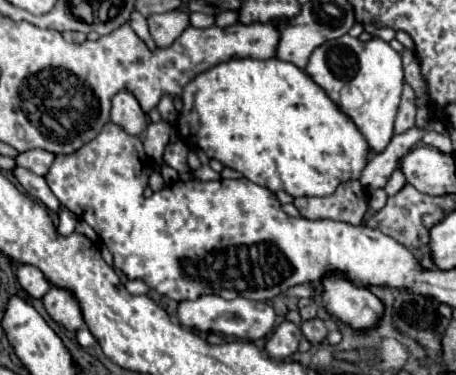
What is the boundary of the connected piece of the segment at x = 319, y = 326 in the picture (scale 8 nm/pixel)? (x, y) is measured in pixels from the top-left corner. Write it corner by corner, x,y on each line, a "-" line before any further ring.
309,319
309,321
303,321
301,323
301,331
305,335
305,339
311,343
311,345
317,345
321,343
325,337
327,337
327,329
325,329
325,323
321,319

